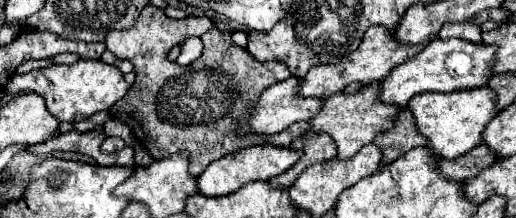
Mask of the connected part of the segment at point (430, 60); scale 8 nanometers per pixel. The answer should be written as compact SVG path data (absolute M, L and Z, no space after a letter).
M436 38L418 56L406 60L404 64L396 66L390 72L390 76L382 82L380 100L404 108L412 96L422 92L456 92L488 86L494 68L494 54L496 44L488 46L488 44L472 44L460 38L448 38L448 40Z

